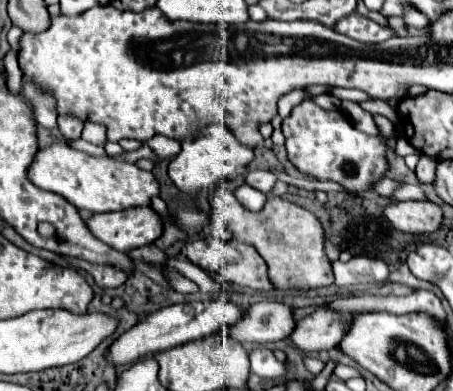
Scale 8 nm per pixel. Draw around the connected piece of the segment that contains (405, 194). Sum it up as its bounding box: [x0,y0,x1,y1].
[392,185,428,201]

